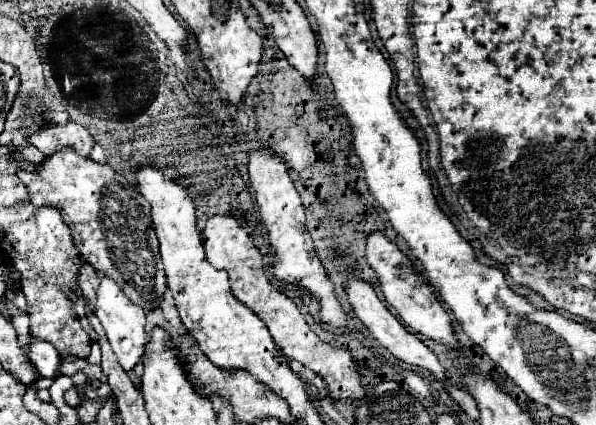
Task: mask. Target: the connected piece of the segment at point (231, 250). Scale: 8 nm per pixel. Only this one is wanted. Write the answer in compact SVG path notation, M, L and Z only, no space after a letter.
M229 215L211 217L205 225L203 237L205 237L203 241L205 255L211 261L211 265L217 265L219 269L225 269L229 273L233 295L239 301L243 301L243 305L247 305L267 325L273 341L283 351L283 355L287 359L295 359L303 363L307 369L323 377L323 381L329 387L329 395L333 399L363 399L365 385L361 383L359 367L351 359L349 351L343 347L333 347L329 343L323 343L305 323L299 307L285 293L269 287L269 281L265 281L265 271L261 265L263 257L259 249L253 245L253 239L249 237L249 233L239 225L239 221Z

